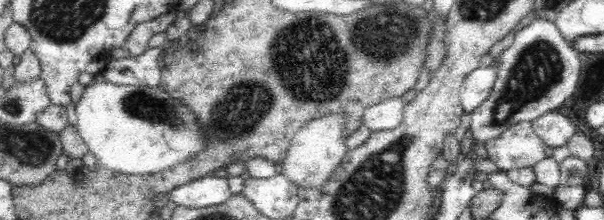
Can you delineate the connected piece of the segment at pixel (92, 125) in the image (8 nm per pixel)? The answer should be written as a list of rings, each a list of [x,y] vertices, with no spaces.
[[[94,79],[76,103],[76,115],[80,137],[98,165],[116,173],[154,175],[186,161],[202,145],[194,117],[158,87],[116,85],[108,79]]]

